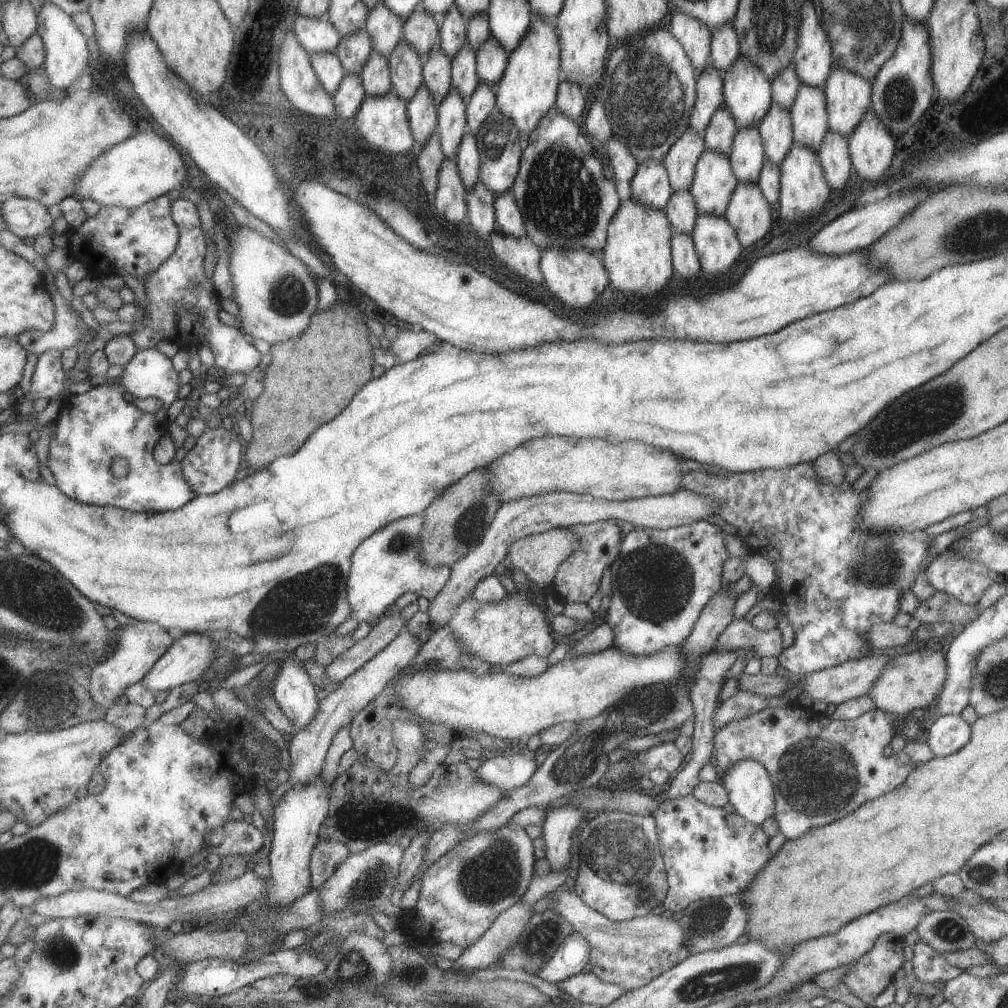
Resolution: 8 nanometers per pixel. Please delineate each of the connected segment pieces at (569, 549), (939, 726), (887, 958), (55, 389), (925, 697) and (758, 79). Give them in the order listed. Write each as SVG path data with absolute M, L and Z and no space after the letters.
M557 527L514 540L508 548L507 558L513 567L526 574L527 580L535 587L546 590L553 582L557 567L578 548L578 536L568 527Z
M951 713L939 715L931 723L926 743L935 757L944 757L965 746L970 736L970 724L959 713Z
M881 933L876 939L871 950L868 950L861 958L858 958L841 976L840 981L847 988L855 993L865 1004L871 1006L873 1000L878 994L881 994L889 983L892 982L893 974L899 967L899 961L902 959L900 949L900 939L891 933Z
M49 349L38 354L35 369L31 375L28 394L21 398L46 398L56 397L65 383L64 368L60 359L61 353Z
M936 643L926 647L907 652L907 654L893 655L893 658L885 665L868 692L869 697L875 703L875 708L903 719L909 716L915 708L927 708L933 702L937 702L939 693L943 690L947 676L946 658Z
M739 55L721 73L722 76L722 104L731 113L737 128L754 126L765 116L772 100L770 80L763 71L745 55Z

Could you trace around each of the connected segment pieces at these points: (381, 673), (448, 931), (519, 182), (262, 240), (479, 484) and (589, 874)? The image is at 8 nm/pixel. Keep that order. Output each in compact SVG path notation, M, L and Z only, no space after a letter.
M404 629L393 637L393 640L384 646L377 654L374 654L363 666L355 672L343 677L334 690L318 700L315 714L307 721L303 728L293 730L291 742L287 747L290 755L290 776L291 786L302 785L313 780L320 774L323 766L325 752L331 742L333 735L345 724L349 724L352 718L361 710L372 698L375 698L401 670L405 669L414 660L414 656L419 652L423 644L416 638L417 634Z
M503 825L494 831L478 833L455 843L445 854L432 862L422 873L415 907L410 913L396 916L396 926L404 936L405 945L431 947L438 942L451 942L464 949L473 944L489 928L493 919L516 903L535 876L532 840L518 825Z
M553 106L526 137L510 190L523 214L526 235L539 249L556 246L558 252L567 253L585 247L601 253L609 221L620 203L615 181L610 165L597 154L583 129Z
M225 226L227 266L233 288L232 300L238 308L237 324L241 325L243 332L254 339L262 338L269 345L285 342L295 338L295 334L301 334L307 328L311 312L317 308L318 292L316 284L307 265L289 253L287 248L271 241L261 233L246 226Z
M485 468L472 470L451 483L421 512L423 524L419 548L422 559L431 566L450 568L482 539L499 505L500 498L488 487L488 470Z
M607 809L596 813L593 818L585 818L577 830L577 835L579 856L574 891L586 905L609 920L628 921L649 914L652 908L663 902L667 890L666 872L653 816Z

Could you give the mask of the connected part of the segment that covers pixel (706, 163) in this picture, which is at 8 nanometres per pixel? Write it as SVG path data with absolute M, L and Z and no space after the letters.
M705 149L688 186L698 212L721 216L737 181L728 155Z

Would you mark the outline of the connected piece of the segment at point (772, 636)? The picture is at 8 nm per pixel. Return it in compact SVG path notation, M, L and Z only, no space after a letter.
M747 617L733 619L717 637L716 646L720 649L753 650L757 656L778 658L784 649L781 633L777 627L761 632L751 626Z

